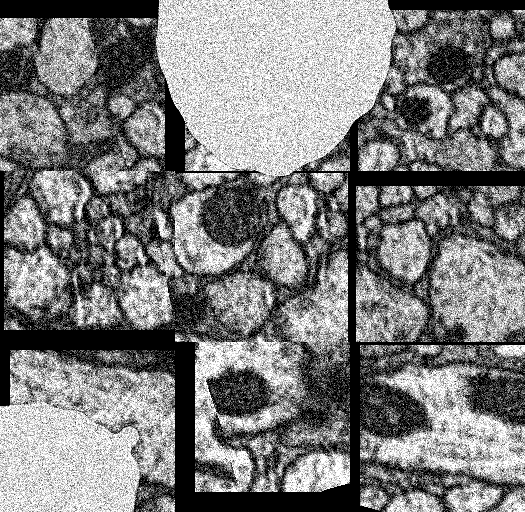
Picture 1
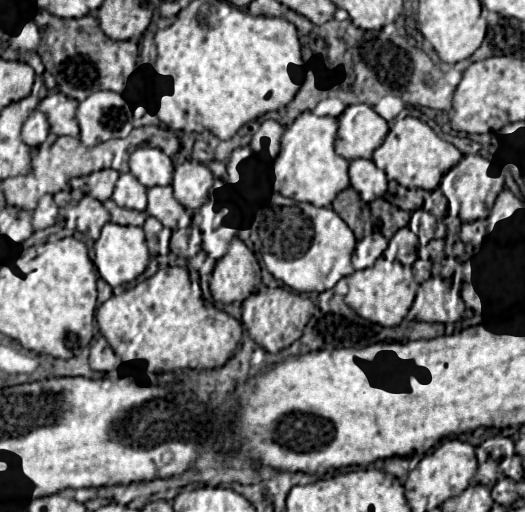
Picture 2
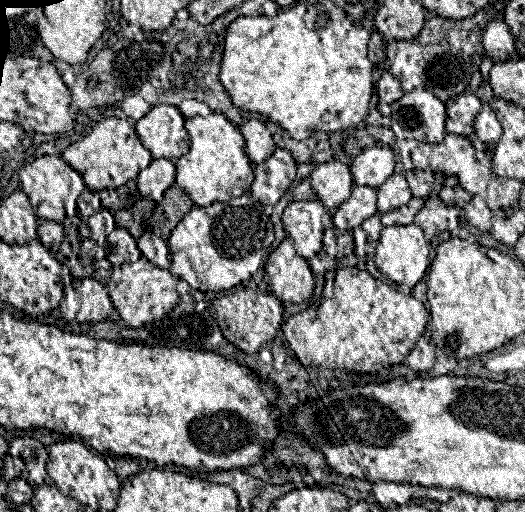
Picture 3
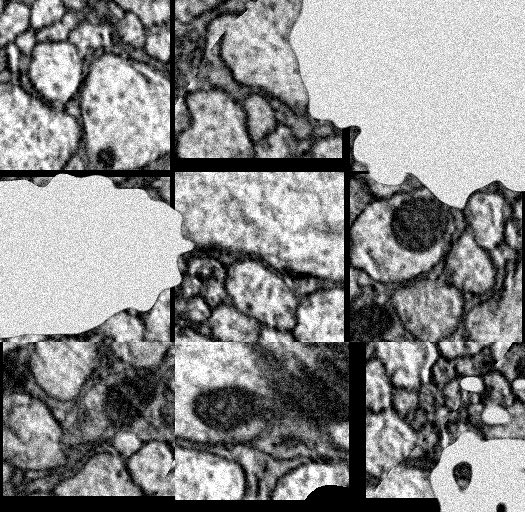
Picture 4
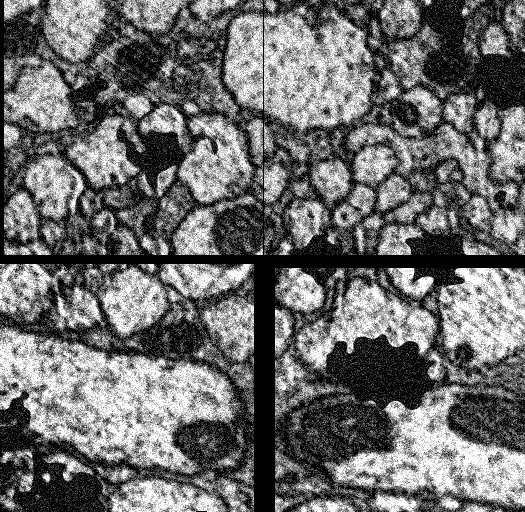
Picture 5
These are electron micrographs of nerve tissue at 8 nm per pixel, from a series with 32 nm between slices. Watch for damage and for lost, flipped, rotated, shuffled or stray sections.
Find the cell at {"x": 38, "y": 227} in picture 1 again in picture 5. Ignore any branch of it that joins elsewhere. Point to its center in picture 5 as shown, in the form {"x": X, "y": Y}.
{"x": 18, "y": 221}

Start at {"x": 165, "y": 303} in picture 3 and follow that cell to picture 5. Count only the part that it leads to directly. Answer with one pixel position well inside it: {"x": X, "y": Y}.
{"x": 132, "y": 301}

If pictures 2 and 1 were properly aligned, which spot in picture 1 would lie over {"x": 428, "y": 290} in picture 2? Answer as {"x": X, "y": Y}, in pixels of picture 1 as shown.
{"x": 104, "y": 296}

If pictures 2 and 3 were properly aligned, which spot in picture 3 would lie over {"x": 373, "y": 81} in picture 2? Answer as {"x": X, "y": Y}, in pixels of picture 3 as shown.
{"x": 151, "y": 81}

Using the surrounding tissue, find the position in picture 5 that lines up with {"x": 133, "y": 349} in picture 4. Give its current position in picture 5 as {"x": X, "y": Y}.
{"x": 145, "y": 11}

